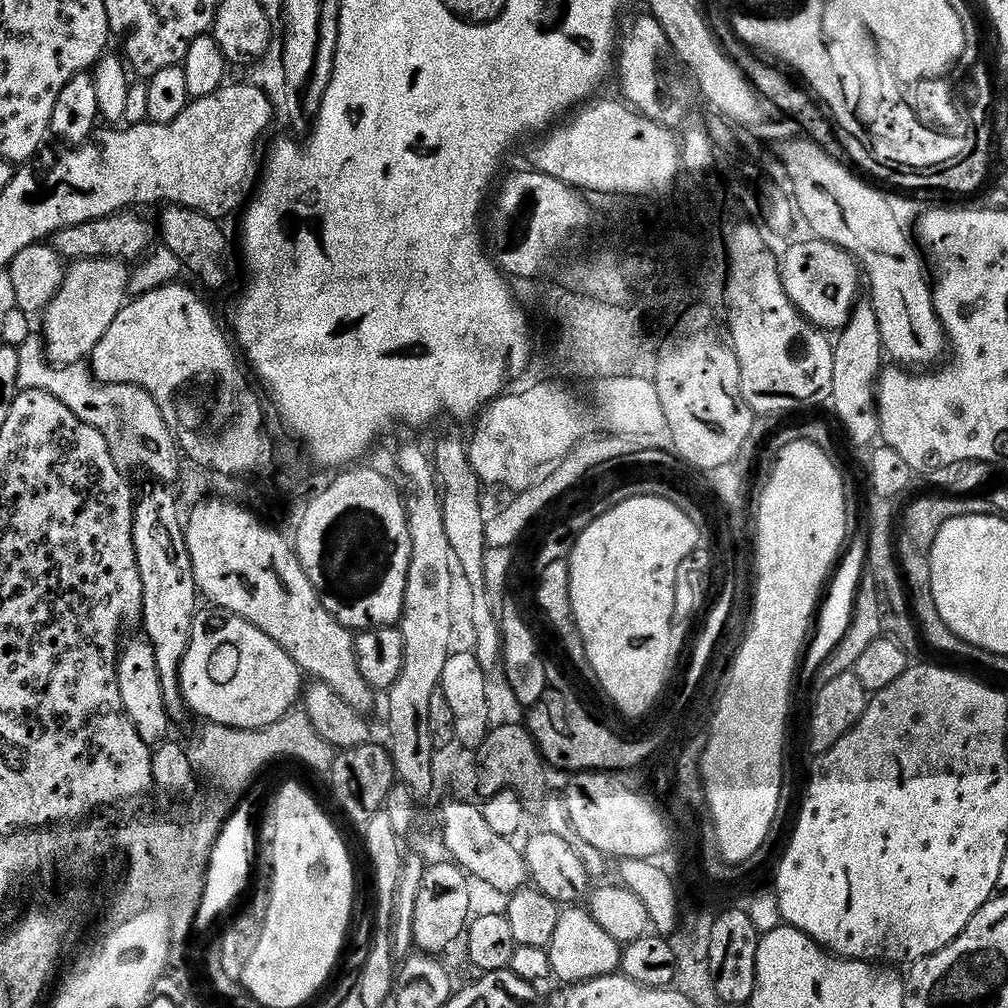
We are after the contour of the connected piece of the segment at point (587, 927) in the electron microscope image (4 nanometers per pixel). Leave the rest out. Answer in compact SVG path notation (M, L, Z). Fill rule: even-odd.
M570 906L561 911L554 936L546 951L551 964L551 975L554 978L556 976L563 985L571 986L594 980L596 977L613 975L620 967L622 948L610 934L593 921L589 911Z

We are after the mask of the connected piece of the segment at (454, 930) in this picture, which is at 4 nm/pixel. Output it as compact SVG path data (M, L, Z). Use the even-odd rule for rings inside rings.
M451 862L429 863L424 870L422 886L418 890L418 902L414 902L413 945L424 954L440 954L456 939L465 935L470 923L468 911L472 908L472 892L468 889L470 880L461 869Z

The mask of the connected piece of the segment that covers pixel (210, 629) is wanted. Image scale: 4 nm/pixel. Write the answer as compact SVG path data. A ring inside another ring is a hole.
M223 610L197 611L192 618L192 633L184 661L180 666L180 694L188 704L208 724L221 724L227 728L240 728L254 732L258 728L268 728L297 707L302 696L302 673L290 654L278 646L262 630L250 622L238 618L232 612Z

